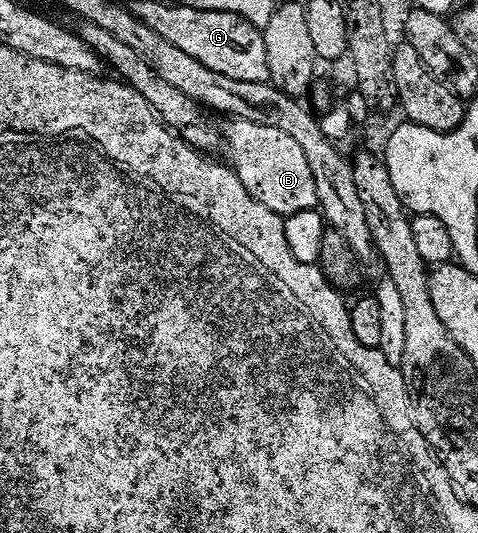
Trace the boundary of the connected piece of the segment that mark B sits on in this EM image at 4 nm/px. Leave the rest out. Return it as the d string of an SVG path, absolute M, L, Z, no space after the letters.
M233 119L230 127L223 131L223 143L229 146L228 166L233 168L239 181L271 213L288 217L300 211L311 211L317 207L317 190L315 189L315 177L311 177L311 165L307 165L307 156L303 154L303 148L285 133L281 133L277 128L264 127L261 124L253 124L251 121Z

